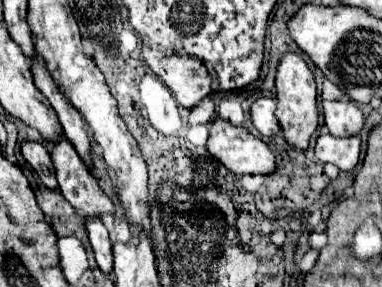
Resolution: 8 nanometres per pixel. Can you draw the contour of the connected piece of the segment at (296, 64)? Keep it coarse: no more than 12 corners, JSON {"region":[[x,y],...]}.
{"region":[[285,52],[277,66],[283,136],[305,150],[319,118],[315,74]]}

